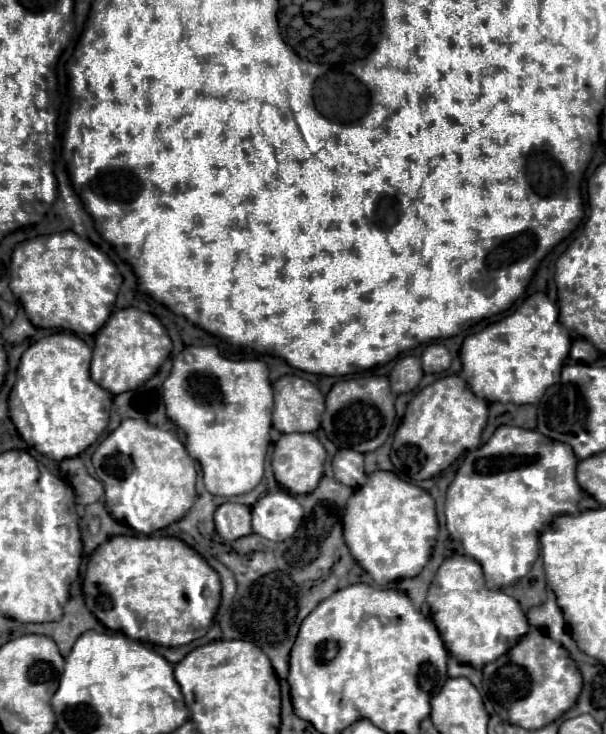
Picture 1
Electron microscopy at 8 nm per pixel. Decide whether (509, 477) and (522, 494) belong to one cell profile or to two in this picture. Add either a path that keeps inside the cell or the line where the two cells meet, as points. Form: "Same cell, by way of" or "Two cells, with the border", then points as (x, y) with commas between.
Same cell, by way of (512, 487)

